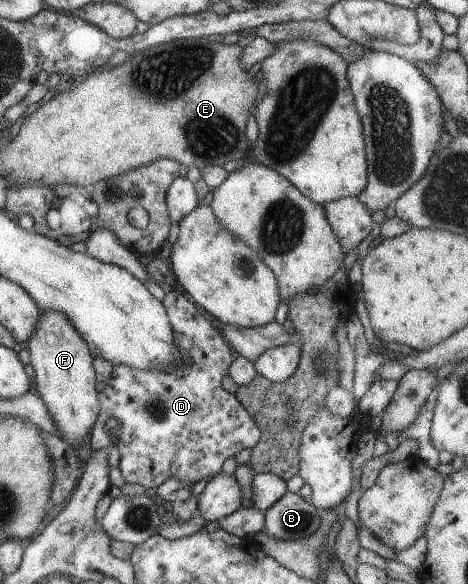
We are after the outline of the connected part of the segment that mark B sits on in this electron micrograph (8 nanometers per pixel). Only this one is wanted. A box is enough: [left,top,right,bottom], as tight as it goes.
[264,492,321,540]

